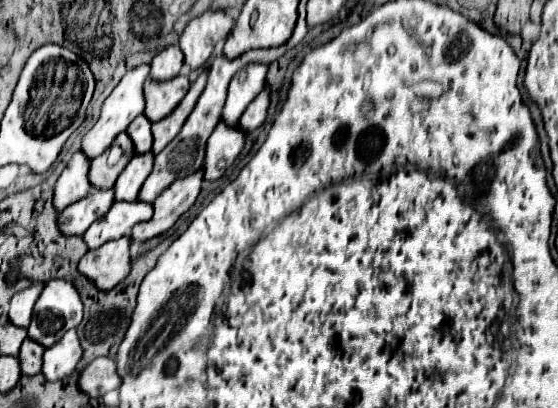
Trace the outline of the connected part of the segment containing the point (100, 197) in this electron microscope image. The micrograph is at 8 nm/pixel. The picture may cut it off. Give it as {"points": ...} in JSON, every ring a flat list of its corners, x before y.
{"points":[[91,190,87,198,59,212,59,230,65,236,81,236,97,218,105,216,113,204,113,190]]}

